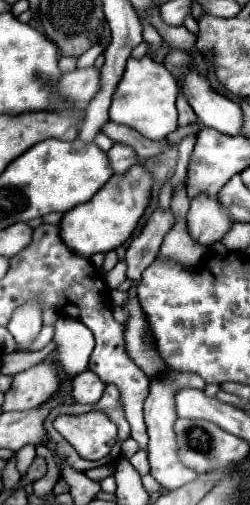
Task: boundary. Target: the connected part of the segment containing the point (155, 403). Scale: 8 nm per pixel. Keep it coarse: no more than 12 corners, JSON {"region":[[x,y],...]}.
{"region":[[164,367],[144,403],[150,475],[166,489],[196,479],[180,461],[174,395],[204,389],[196,373]]}

